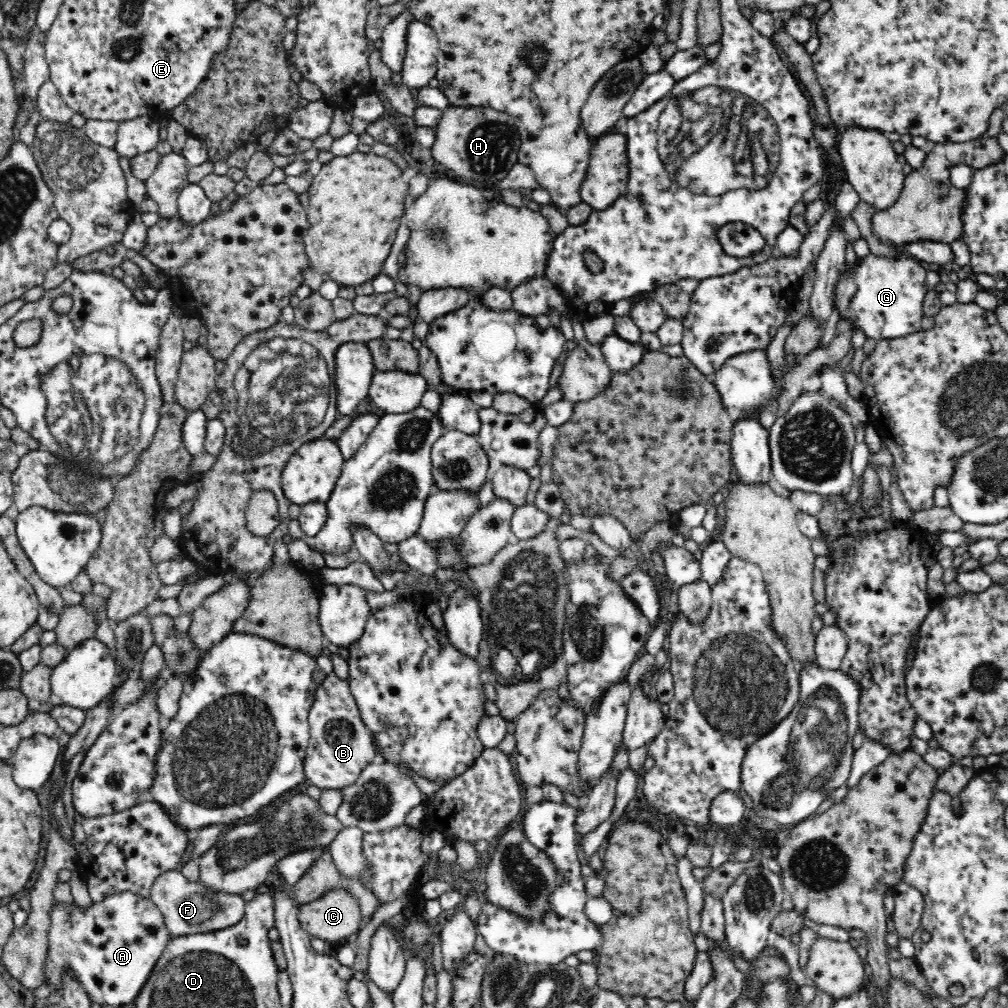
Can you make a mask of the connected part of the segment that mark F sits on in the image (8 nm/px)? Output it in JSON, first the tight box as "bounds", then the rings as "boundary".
{"bounds":[149,871,246,937],"boundary":[[[169,871],[155,881],[149,897],[164,916],[173,937],[206,934],[238,924],[245,916],[246,902],[240,895],[206,892],[200,882],[189,882],[181,872]]]}

